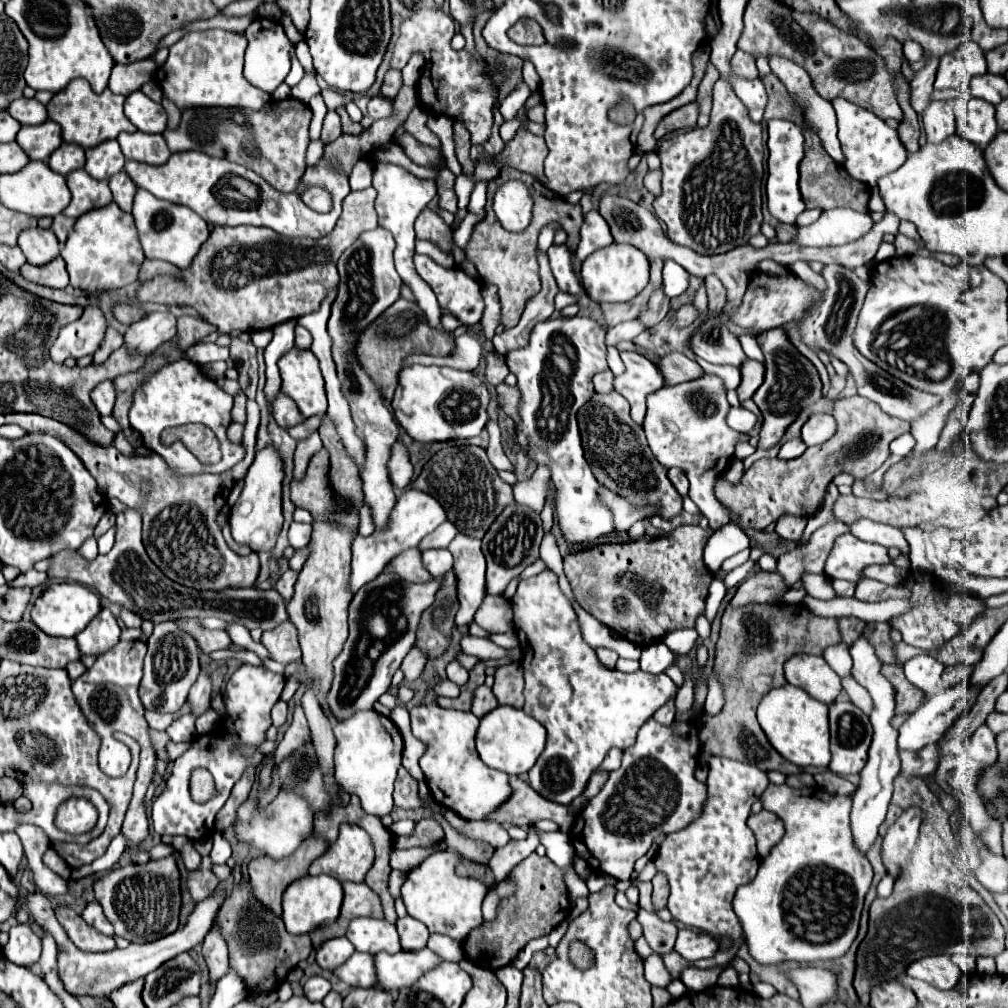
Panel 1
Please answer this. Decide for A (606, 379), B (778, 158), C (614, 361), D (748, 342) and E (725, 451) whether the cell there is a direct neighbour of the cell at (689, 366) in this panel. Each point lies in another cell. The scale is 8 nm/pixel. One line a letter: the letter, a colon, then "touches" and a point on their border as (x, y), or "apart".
A: apart
B: apart
C: apart
D: apart
E: touches (684, 381)

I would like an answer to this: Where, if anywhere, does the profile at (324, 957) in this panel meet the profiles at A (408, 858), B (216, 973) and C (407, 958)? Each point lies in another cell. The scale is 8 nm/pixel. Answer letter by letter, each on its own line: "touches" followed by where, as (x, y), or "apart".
A: apart
B: apart
C: apart

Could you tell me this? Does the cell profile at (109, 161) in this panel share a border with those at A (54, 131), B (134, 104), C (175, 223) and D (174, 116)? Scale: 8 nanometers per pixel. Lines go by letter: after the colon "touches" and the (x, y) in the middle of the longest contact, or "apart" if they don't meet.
A: apart
B: apart
C: apart
D: apart

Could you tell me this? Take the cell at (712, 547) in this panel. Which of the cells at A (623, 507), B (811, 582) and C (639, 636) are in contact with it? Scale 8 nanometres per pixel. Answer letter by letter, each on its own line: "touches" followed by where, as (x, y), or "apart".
A: apart
B: apart
C: touches (703, 557)

